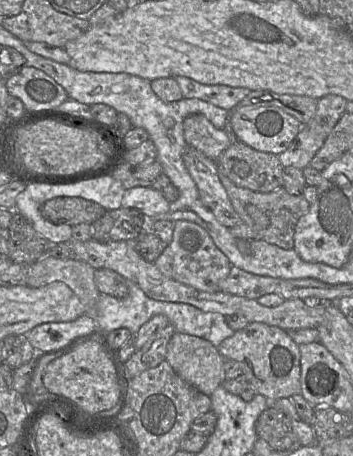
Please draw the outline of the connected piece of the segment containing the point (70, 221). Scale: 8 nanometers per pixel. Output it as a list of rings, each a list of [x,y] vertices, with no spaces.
[[[56,196],[41,205],[41,215],[53,224],[75,226],[81,223],[92,224],[102,217],[106,210],[99,204],[81,198]]]

